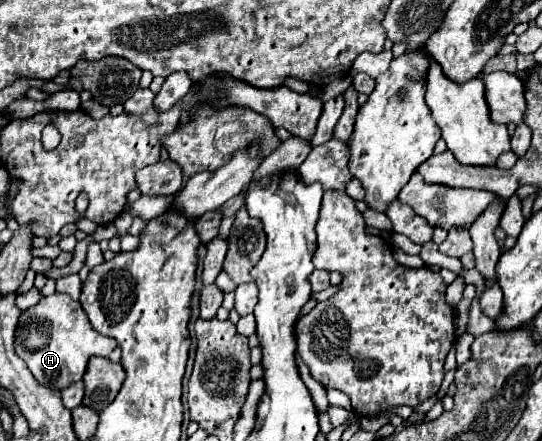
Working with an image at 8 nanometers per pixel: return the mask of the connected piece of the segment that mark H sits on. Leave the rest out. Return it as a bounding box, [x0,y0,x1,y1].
[16,292,116,390]

